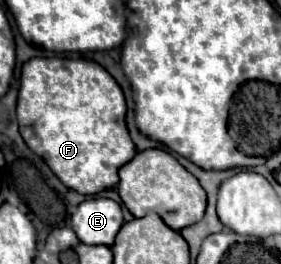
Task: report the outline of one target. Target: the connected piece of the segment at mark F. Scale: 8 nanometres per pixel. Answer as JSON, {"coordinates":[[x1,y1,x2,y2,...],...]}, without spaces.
{"coordinates":[[33,57,21,69,21,87,17,97,19,131,29,149,43,157,49,169,63,185,83,195,111,189,119,183,117,171,137,153,125,123,125,97,117,81,95,61,67,57]]}

